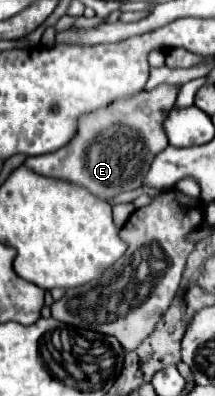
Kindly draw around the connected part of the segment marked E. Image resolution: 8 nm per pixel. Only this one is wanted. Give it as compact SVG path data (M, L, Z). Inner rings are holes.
M161 84L151 92L139 92L139 96L115 100L111 120L109 120L109 116L105 118L105 110L97 110L89 116L81 116L77 136L65 148L61 148L61 152L51 152L49 156L27 158L25 166L35 170L37 174L43 174L43 176L49 176L49 178L63 178L67 182L83 186L103 200L109 200L111 196L117 196L117 194L127 192L127 190L135 190L135 188L141 186L141 180L145 178L145 172L149 172L151 162L157 156L157 152L165 150L167 144L169 144L167 136L163 132L163 120L165 120L169 108L173 108L177 92L179 92L179 86Z

